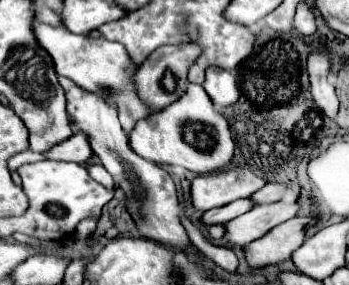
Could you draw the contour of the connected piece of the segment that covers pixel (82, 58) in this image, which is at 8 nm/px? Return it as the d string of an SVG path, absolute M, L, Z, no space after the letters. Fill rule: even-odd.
M33 22L33 32L35 32L35 40L37 44L53 58L55 64L55 72L59 76L71 78L75 84L79 84L81 88L89 90L89 92L107 92L107 88L115 88L115 102L119 108L119 122L123 126L123 130L129 134L131 128L135 128L135 124L143 118L149 116L149 108L135 96L133 92L133 74L135 74L135 66L129 62L129 56L125 52L125 48L117 42L109 42L105 38L89 38L89 36L77 36L67 32L63 26L49 26L43 22Z

